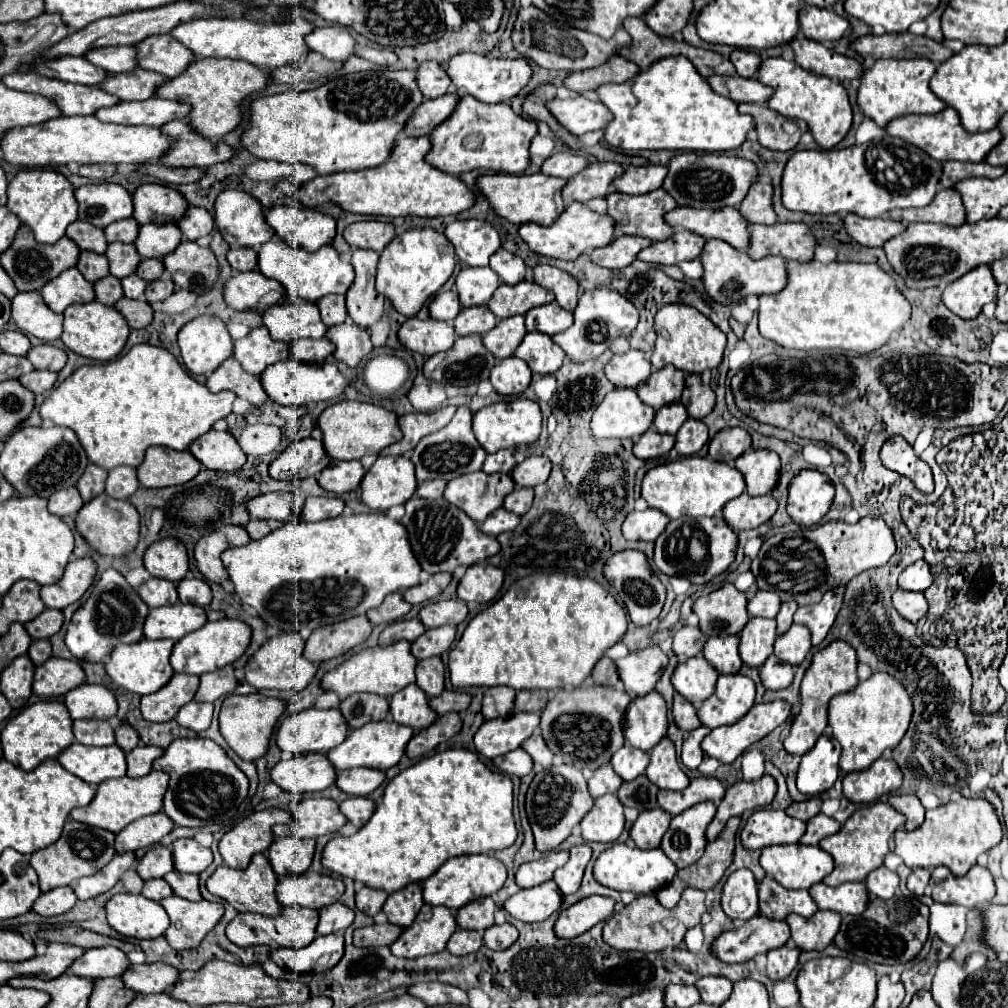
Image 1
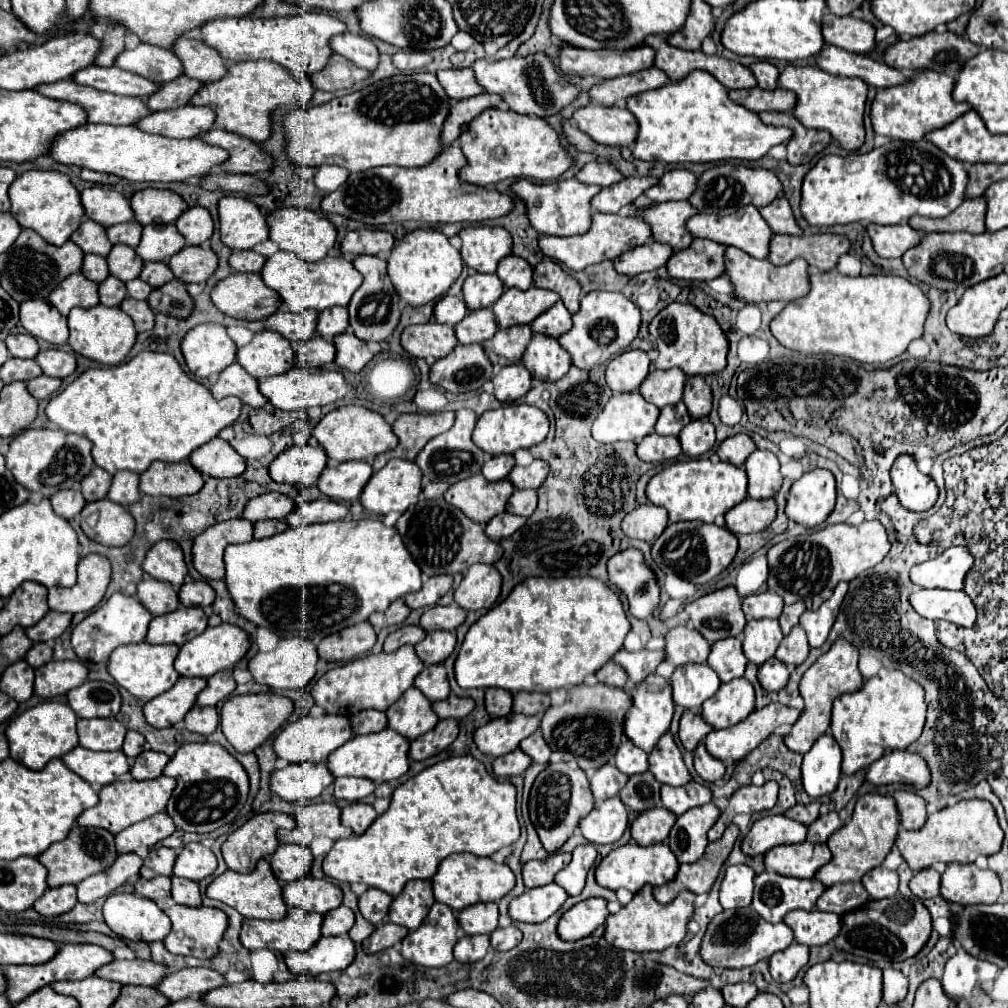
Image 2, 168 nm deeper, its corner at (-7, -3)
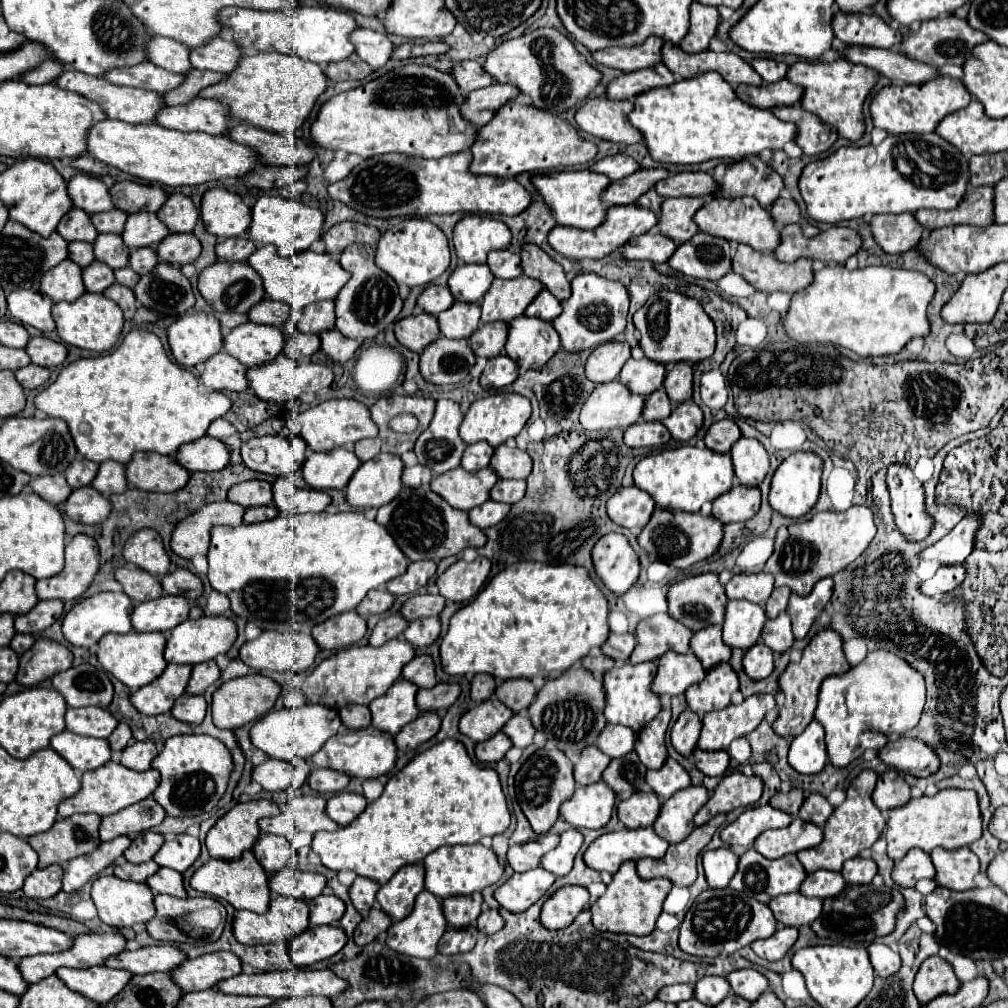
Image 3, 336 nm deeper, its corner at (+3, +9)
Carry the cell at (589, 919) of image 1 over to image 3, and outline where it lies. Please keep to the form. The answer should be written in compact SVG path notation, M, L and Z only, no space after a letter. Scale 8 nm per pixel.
M563 886L559 888L541 910L541 924L549 930L561 930L569 926L575 916L589 908L589 892L583 886Z

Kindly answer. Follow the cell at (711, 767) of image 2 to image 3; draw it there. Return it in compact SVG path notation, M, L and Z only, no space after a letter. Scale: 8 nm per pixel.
M695 750L693 752L693 762L697 770L701 770L705 776L721 776L729 768L729 754L725 750L719 752L705 752L705 750Z

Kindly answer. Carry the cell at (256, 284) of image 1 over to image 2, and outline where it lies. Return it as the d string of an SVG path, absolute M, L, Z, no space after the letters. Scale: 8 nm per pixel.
M231 274L213 288L211 298L221 312L243 320L263 320L281 306L279 294L265 286L261 274Z

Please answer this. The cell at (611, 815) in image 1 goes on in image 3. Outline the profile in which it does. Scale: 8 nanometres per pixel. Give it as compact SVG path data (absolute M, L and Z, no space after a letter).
M597 782L593 786L577 786L575 794L561 804L559 812L561 816L573 826L573 828L603 828L613 812L613 804L615 804L615 794L613 790L605 784L605 782Z

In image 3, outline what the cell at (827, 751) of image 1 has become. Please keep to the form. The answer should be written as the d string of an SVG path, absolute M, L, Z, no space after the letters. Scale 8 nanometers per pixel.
M813 720L797 738L793 738L789 748L789 764L801 774L817 774L827 762L823 726Z

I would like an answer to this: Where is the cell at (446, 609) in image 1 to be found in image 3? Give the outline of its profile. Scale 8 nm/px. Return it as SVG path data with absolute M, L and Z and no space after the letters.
M417 594L411 596L403 606L401 606L401 616L407 622L413 622L417 618L429 618L429 616L439 616L445 606L443 596L431 596L431 594Z

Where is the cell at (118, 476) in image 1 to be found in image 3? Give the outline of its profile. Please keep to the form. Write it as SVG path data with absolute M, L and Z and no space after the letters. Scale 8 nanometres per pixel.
M103 462L99 464L99 472L91 486L101 492L103 496L111 494L121 494L127 490L127 480L125 480L125 466L119 462Z

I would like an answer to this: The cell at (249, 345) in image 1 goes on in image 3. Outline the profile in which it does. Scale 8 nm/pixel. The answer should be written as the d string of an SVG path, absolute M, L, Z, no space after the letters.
M245 322L225 336L223 348L251 368L275 360L283 352L283 342L283 334L277 326Z

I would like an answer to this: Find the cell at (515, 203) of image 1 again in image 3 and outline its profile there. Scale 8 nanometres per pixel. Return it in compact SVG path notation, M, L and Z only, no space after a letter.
M565 170L565 172L533 176L533 184L539 190L539 194L545 198L545 202L551 206L551 212L557 224L573 226L581 230L593 230L601 226L601 222L605 222L605 214L609 206L603 204L601 194L611 184L611 180L605 174L599 174L593 170Z

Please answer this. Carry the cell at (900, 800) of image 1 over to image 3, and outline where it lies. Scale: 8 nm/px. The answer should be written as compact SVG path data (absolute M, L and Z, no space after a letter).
M887 770L879 776L871 798L881 812L905 806L905 802L911 800L909 784L903 780L903 776L897 770Z

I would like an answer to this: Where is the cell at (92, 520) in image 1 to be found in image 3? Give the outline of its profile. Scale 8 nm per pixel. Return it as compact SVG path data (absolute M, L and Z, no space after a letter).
M93 486L77 488L65 502L65 514L81 524L101 524L111 514L111 502Z

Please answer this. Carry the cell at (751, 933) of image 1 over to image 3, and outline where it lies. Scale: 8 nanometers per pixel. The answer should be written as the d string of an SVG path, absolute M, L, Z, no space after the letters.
M709 888L695 898L685 914L685 920L679 926L679 948L693 956L733 954L759 938L769 938L771 934L775 934L775 930L777 922L769 906L733 888Z

